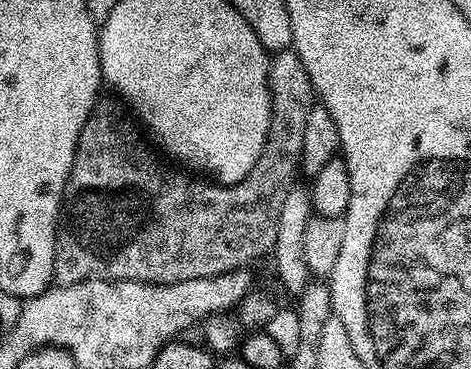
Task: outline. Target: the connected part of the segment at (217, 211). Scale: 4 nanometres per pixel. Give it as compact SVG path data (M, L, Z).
M290 49L288 51L278 51L272 56L269 60L269 92L271 93L271 101L273 102L273 116L269 122L269 132L267 133L267 141L265 142L265 148L263 153L259 153L259 161L255 161L255 169L251 169L251 173L247 173L247 177L243 177L243 181L238 183L231 183L228 185L222 185L216 181L206 181L201 177L194 177L192 174L186 173L184 170L181 171L172 171L168 167L170 164L166 162L164 158L156 159L153 156L154 148L141 140L142 132L139 130L138 124L134 122L132 118L127 114L126 108L122 106L120 102L117 103L104 103L104 101L98 101L93 105L93 112L87 117L87 121L83 125L83 129L79 133L79 141L77 142L77 148L75 149L75 157L73 158L73 168L69 174L69 180L65 186L65 197L63 200L63 210L61 212L61 218L57 221L57 240L55 241L55 265L53 266L53 283L59 287L66 287L67 285L75 285L76 283L82 283L83 281L91 281L92 279L126 279L127 281L139 281L140 283L178 283L179 281L195 281L199 277L215 277L216 275L222 275L228 271L235 271L241 268L244 268L246 265L249 265L249 262L252 259L257 259L261 254L268 252L273 246L275 241L275 233L277 232L277 226L279 225L279 212L283 209L283 200L287 198L287 193L289 192L290 187L294 186L295 180L293 179L296 175L299 175L299 164L301 161L301 146L303 145L303 129L307 125L307 117L311 113L311 109L315 105L315 92L313 86L311 85L311 77L307 75L307 69L303 69L303 61L299 61L297 52Z

